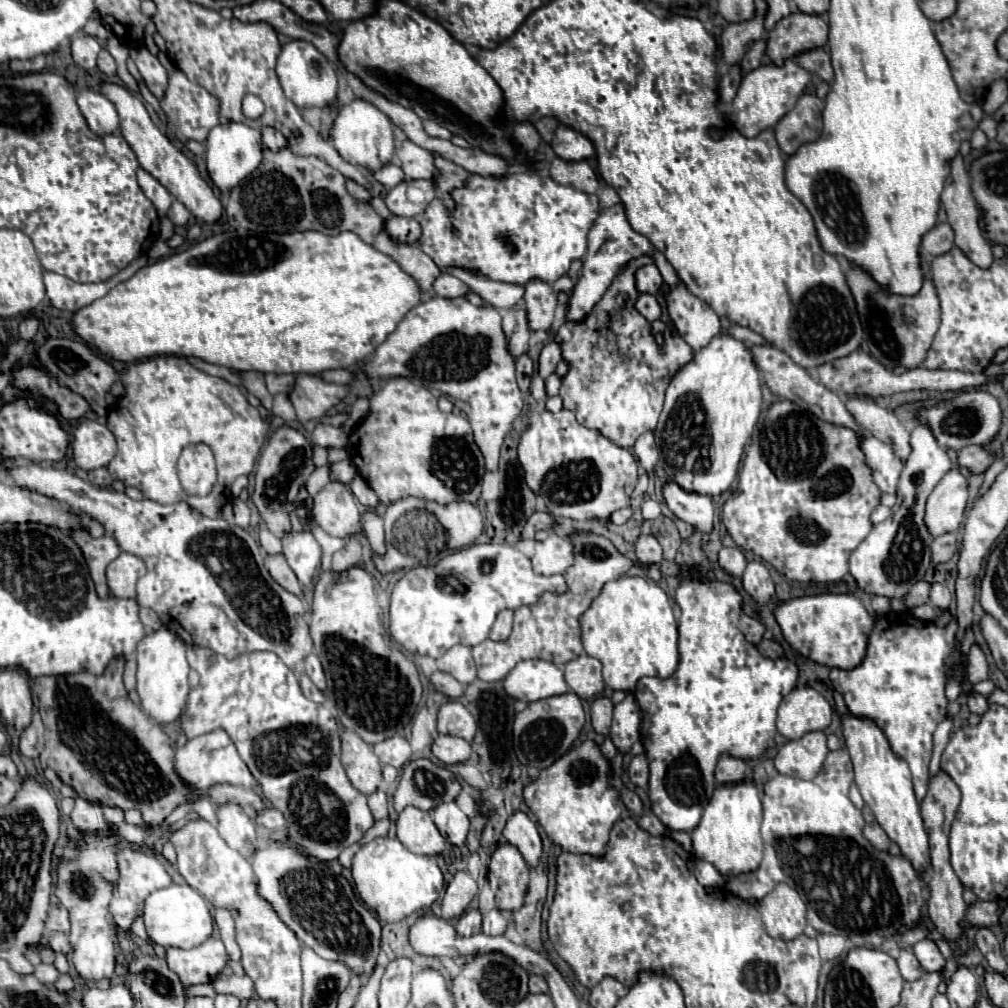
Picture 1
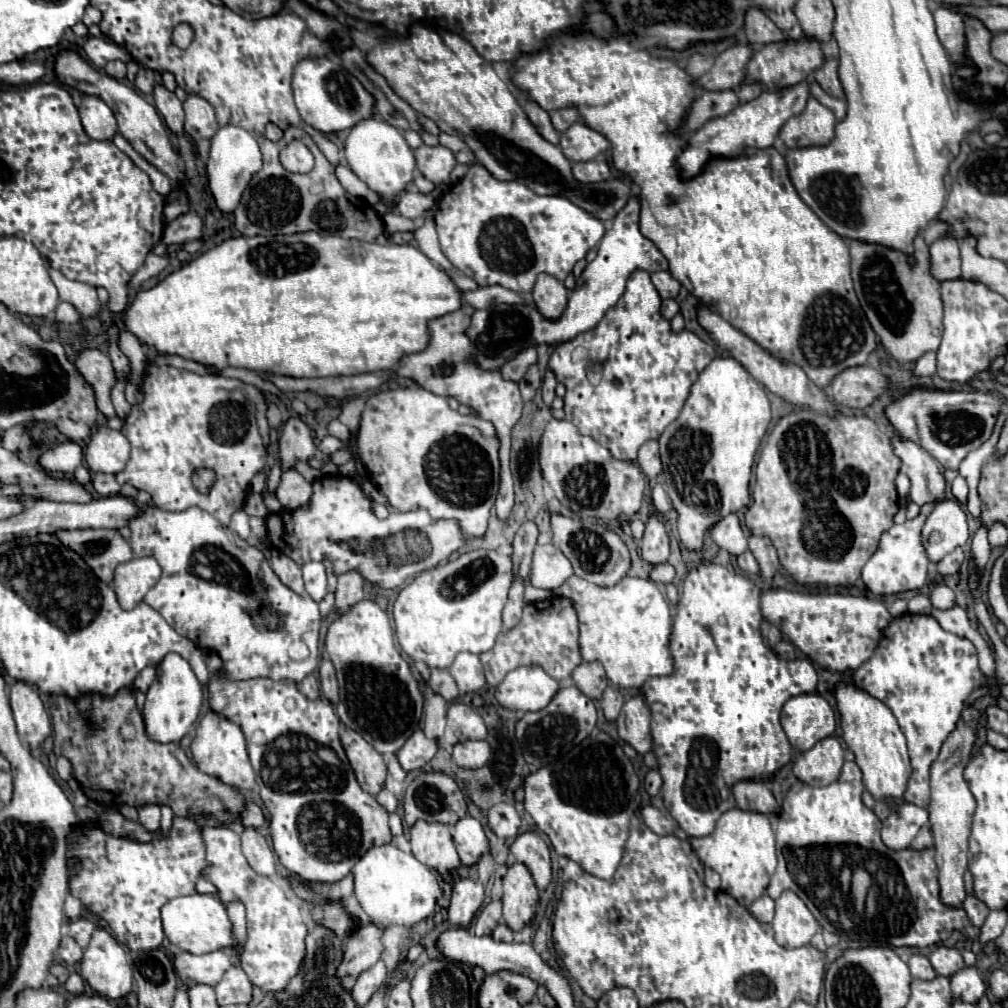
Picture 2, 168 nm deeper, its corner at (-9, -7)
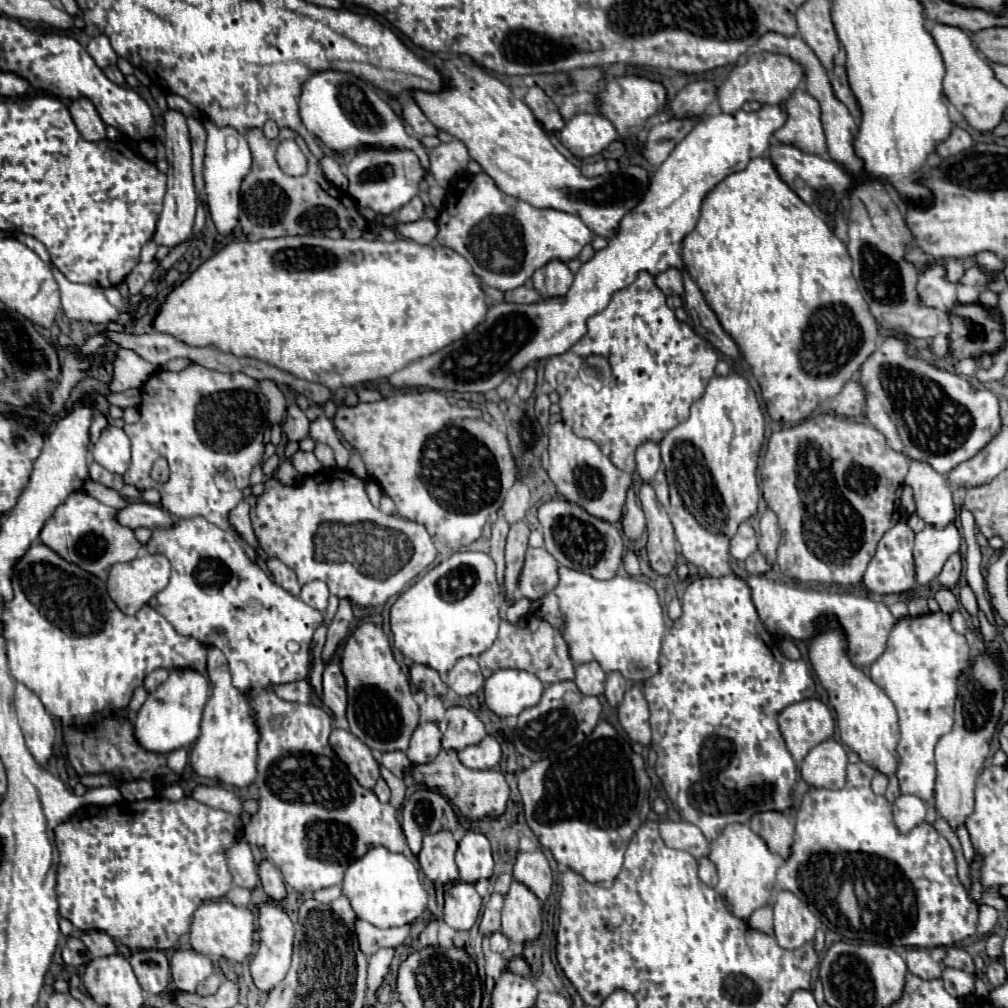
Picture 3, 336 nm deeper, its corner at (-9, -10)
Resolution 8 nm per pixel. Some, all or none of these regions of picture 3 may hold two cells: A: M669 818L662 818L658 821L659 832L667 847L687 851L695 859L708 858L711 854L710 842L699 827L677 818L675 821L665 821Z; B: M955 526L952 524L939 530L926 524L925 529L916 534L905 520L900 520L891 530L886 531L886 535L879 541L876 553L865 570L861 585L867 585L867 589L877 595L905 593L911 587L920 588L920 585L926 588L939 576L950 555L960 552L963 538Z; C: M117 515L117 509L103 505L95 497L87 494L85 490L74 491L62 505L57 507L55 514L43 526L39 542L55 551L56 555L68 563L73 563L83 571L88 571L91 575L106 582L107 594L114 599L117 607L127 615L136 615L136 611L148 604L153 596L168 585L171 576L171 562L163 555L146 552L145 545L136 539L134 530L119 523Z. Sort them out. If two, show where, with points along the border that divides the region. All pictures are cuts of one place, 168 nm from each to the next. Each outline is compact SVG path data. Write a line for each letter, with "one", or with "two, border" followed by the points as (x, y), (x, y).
A: one
B: two, border (915, 533), (912, 558), (914, 581), (917, 586)
C: two, border (144, 551), (131, 560), (116, 562), (108, 571), (106, 581)

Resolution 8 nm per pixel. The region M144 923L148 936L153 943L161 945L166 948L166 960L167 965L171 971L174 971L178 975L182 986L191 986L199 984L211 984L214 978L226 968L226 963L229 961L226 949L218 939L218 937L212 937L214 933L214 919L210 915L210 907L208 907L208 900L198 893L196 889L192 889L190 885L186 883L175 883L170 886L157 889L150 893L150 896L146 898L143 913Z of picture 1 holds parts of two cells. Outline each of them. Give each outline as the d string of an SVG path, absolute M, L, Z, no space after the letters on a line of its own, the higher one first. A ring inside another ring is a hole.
M175 883L157 889L146 898L143 913L148 936L153 943L164 948L193 949L207 941L214 933L214 919L210 915L208 900L186 883Z
M209 937L193 949L169 947L165 955L168 967L178 975L182 986L211 984L229 961L218 937Z

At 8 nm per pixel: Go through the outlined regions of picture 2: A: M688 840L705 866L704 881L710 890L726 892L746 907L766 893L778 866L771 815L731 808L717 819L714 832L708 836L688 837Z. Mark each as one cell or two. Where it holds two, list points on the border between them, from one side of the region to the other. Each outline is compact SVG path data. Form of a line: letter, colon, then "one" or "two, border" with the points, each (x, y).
A: two, border (705, 867), (710, 867), (718, 875), (720, 890)

